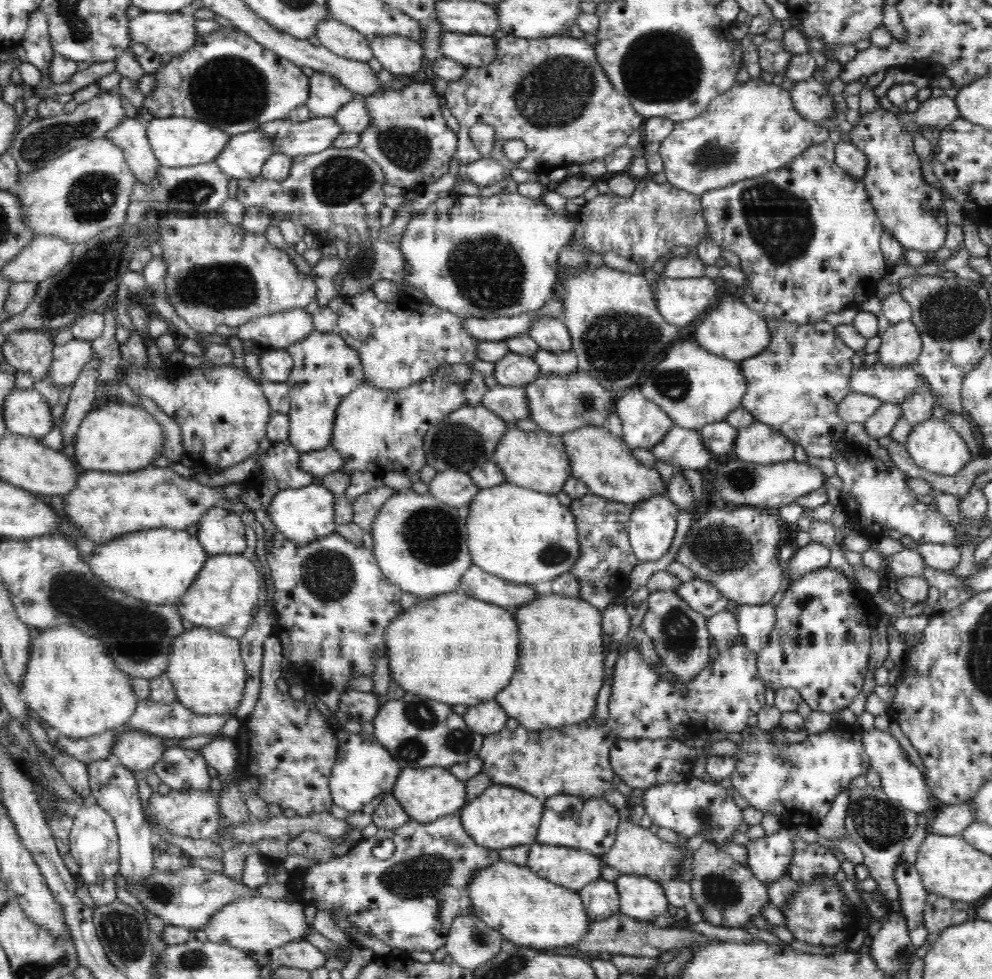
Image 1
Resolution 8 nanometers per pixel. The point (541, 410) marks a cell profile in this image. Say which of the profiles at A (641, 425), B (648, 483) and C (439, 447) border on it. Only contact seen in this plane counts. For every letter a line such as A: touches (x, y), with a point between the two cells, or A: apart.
A: touches (615, 403)
B: touches (583, 427)
C: apart

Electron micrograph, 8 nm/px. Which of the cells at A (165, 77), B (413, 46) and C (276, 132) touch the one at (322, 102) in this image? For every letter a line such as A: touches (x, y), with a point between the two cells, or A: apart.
A: touches (309, 90)
B: apart
C: touches (322, 116)

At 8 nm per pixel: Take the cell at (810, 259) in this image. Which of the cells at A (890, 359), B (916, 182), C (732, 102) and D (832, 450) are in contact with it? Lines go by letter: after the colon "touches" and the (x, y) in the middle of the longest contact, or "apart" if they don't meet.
A: apart
B: touches (871, 204)
C: touches (764, 172)
D: touches (794, 322)

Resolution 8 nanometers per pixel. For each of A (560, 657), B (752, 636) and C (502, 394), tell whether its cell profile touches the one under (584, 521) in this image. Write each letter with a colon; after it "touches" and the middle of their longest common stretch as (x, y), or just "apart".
A: touches (590, 604)
B: apart
C: apart

